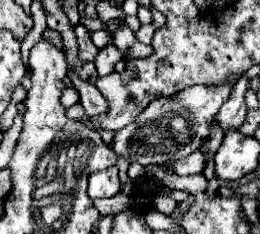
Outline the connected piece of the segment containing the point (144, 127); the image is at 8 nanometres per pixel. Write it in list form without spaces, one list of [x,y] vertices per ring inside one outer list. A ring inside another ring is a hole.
[[[233,82],[219,84],[219,86],[191,86],[169,98],[153,100],[139,114],[135,122],[127,124],[115,134],[115,142],[111,144],[111,150],[117,156],[135,160],[141,166],[163,164],[167,160],[193,154],[203,144],[203,140],[209,138],[211,134],[209,128],[215,120],[215,114],[219,112],[221,104],[227,100],[231,88]]]

